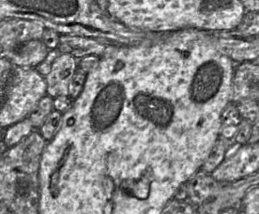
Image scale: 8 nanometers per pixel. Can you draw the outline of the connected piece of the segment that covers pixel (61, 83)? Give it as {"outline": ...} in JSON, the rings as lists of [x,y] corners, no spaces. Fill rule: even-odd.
{"outline":[[[59,54],[54,60],[51,71],[45,76],[47,96],[69,96],[71,82],[78,70],[78,60],[70,54]]]}

